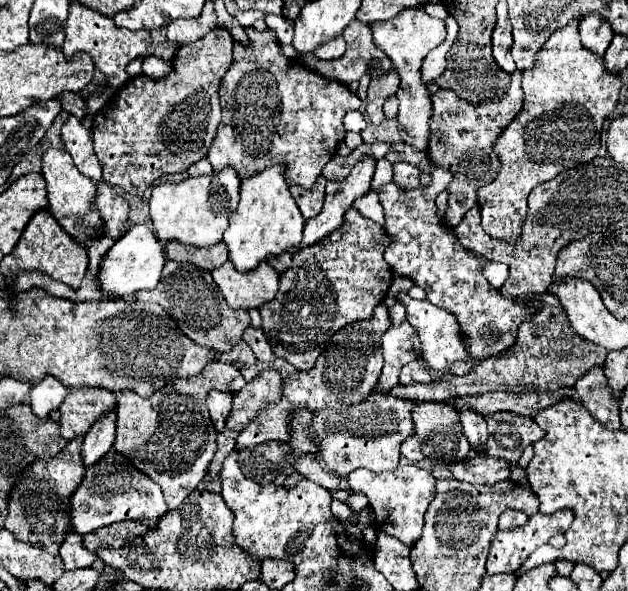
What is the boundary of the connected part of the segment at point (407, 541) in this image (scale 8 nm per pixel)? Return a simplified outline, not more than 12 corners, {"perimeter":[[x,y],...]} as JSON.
{"perimeter":[[413,464],[351,472],[373,530],[413,548],[435,476]]}

